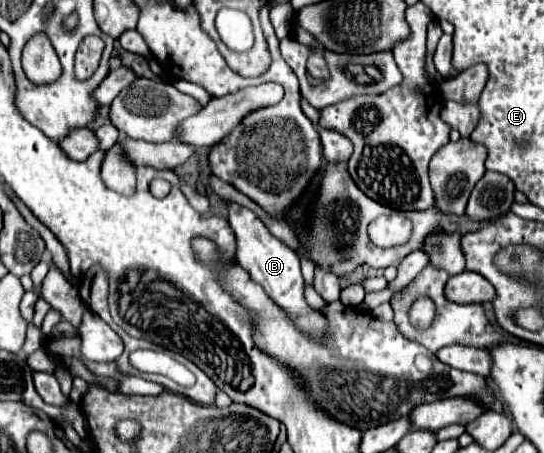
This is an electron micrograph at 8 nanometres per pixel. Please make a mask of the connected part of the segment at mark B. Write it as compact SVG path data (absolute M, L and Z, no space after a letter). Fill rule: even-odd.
M229 202L227 210L229 210L227 220L237 238L237 262L251 274L251 278L255 282L259 282L267 290L267 294L273 298L273 302L283 306L283 310L289 316L293 316L297 326L307 336L311 336L315 340L323 340L325 338L325 318L319 312L315 312L303 298L303 276L301 276L301 268L299 268L299 256L287 244L283 244L279 238L275 238L267 230L267 226L259 220L259 216L255 212L251 212L249 208L239 206L237 202Z

